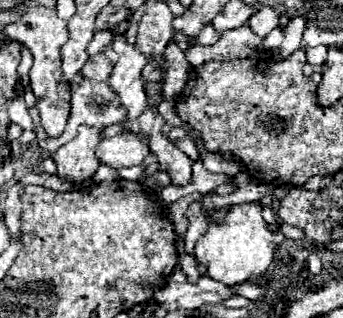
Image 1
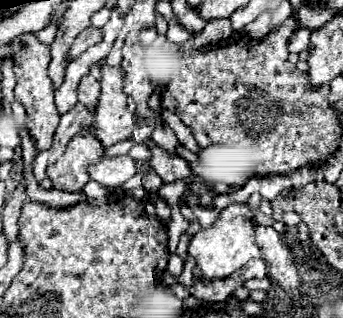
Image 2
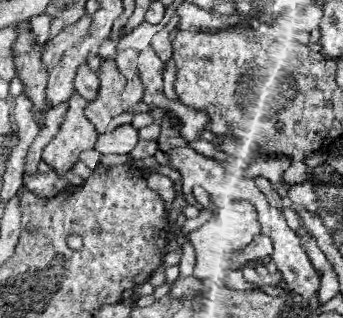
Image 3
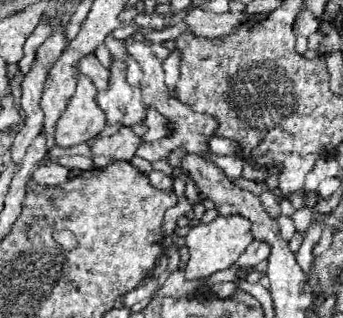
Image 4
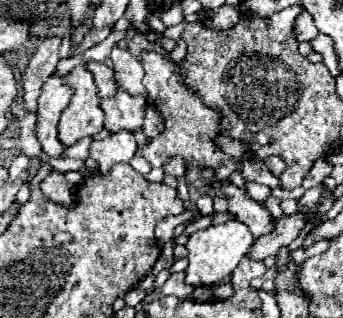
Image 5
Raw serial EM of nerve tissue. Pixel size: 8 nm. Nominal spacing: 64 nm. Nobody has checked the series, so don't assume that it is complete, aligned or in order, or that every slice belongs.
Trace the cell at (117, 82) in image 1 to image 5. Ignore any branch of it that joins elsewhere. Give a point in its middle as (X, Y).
(123, 112)

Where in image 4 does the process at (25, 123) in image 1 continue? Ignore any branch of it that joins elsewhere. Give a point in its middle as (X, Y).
(9, 116)

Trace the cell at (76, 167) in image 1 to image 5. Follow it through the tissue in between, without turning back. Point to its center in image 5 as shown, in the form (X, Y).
(82, 119)

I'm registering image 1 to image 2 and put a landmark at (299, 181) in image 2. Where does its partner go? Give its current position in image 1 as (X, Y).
(310, 191)

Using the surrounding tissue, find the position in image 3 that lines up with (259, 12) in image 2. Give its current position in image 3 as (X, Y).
(267, 1)

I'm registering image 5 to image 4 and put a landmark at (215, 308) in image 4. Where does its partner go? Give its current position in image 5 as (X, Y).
(219, 311)

